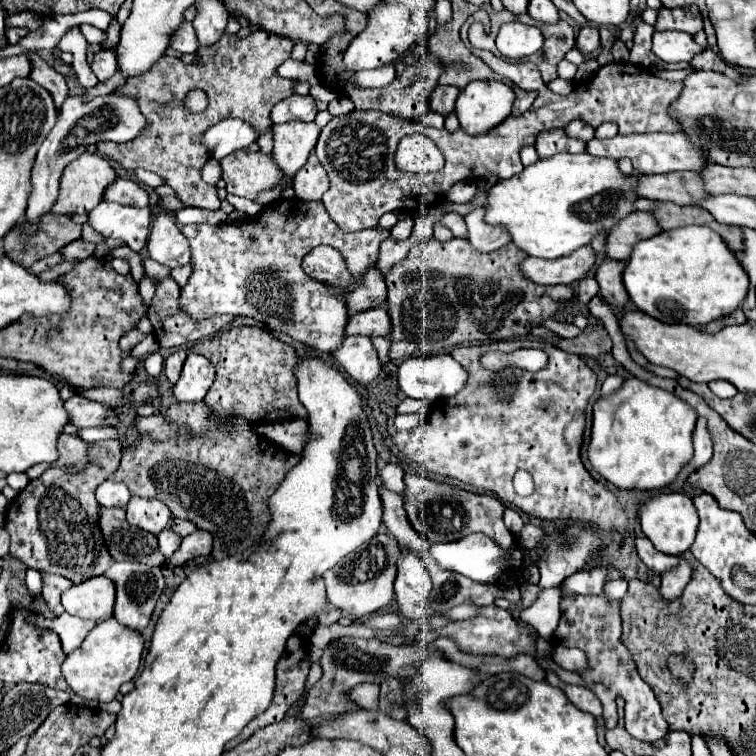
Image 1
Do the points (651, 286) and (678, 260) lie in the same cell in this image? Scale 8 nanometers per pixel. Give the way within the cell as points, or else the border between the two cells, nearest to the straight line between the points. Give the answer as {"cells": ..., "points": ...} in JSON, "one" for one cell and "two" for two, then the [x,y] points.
{"cells":"one","points":[[662,269]]}

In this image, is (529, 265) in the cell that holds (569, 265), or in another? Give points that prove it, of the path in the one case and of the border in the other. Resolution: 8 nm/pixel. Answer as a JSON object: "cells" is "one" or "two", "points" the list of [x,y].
{"cells":"one","points":[[546,275]]}

